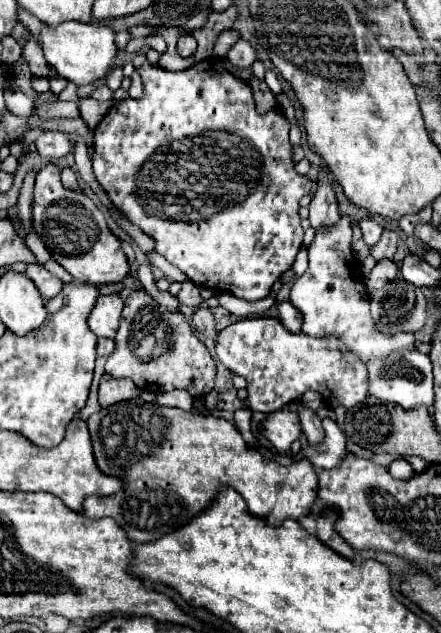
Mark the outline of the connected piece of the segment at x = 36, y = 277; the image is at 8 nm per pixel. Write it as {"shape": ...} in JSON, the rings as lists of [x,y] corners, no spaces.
{"shape":[[[28,264],[24,274],[36,284],[36,288],[38,288],[38,292],[42,294],[44,300],[54,298],[54,296],[62,290],[62,282],[60,282],[56,276],[52,276],[52,274],[50,274],[44,266],[40,266],[40,264]]]}

